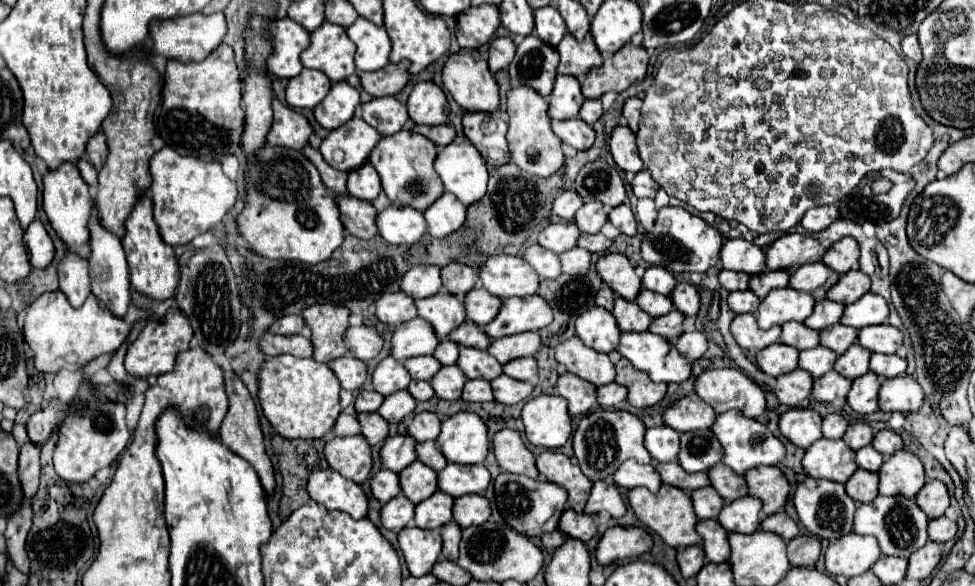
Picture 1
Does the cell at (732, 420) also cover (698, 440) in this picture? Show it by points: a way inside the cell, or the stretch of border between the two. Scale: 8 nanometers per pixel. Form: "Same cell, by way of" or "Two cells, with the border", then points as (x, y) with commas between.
Two cells, with the border (711, 428), (711, 431), (719, 440), (719, 443), (722, 445), (724, 451), (724, 455), (721, 462)

